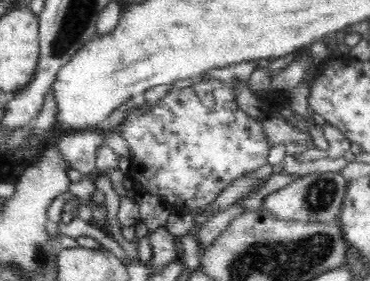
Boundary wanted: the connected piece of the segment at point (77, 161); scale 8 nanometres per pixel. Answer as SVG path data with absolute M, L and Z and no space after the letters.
M79 130L59 140L62 158L79 173L92 175L96 170L97 150L103 145L103 135L91 130Z

